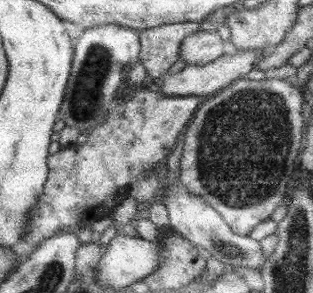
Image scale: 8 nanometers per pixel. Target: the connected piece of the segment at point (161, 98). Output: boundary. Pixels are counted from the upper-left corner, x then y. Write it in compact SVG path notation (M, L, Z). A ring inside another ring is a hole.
M144 88L137 91L129 100L116 104L105 115L105 123L95 127L88 134L85 144L73 144L59 150L59 153L48 157L48 180L44 185L43 195L35 210L31 210L31 221L28 223L24 241L35 246L41 241L69 232L79 225L92 224L94 221L108 216L125 197L129 196L130 186L139 178L144 178L159 162L173 152L179 141L179 133L187 126L202 98L187 96L166 96L160 91L150 91Z

